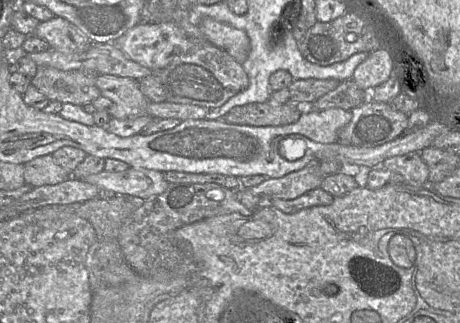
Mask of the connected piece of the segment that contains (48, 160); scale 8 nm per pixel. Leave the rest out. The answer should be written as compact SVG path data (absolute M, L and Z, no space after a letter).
M51 155L36 157L24 164L24 180L32 187L55 185L70 177Z

